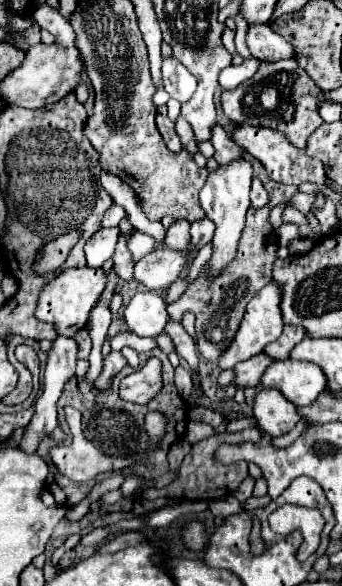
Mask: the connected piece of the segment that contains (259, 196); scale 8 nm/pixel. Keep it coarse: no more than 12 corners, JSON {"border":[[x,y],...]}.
{"border":[[260,179],[252,181],[252,207],[268,205],[268,193]]}

